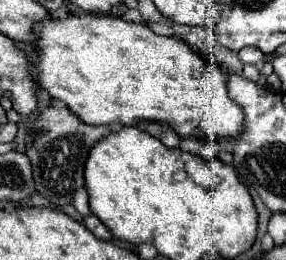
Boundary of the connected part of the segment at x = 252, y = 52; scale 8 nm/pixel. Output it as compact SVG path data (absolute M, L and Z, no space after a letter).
M243 47L243 49L239 51L239 59L245 61L245 63L261 63L263 53L261 53L257 47Z

